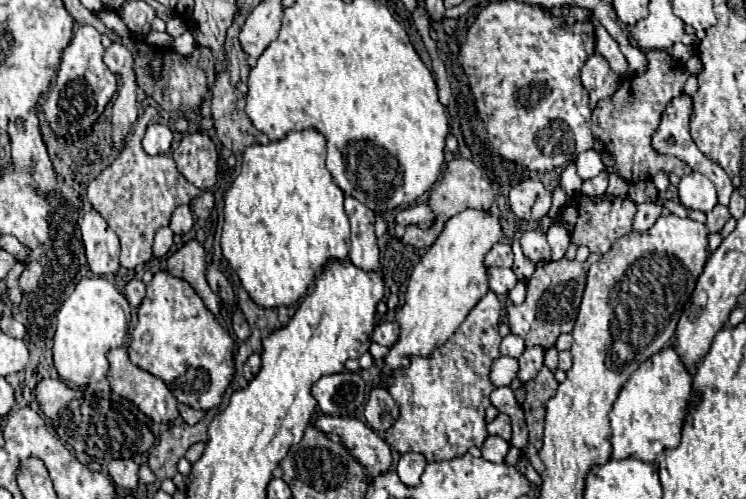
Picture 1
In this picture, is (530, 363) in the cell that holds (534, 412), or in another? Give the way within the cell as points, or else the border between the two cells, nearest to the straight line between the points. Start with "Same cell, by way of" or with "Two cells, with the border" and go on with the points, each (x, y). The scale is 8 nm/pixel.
Two cells, with the border (523, 383), (533, 380), (538, 375), (538, 372), (540, 372), (540, 370), (544, 366)

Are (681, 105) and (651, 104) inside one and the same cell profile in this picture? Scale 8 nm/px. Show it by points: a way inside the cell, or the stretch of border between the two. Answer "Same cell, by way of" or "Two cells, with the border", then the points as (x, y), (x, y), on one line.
Two cells, with the border (683, 93), (681, 96), (676, 96), (666, 106), (660, 120), (660, 125), (651, 137), (651, 145), (654, 152), (682, 160)

